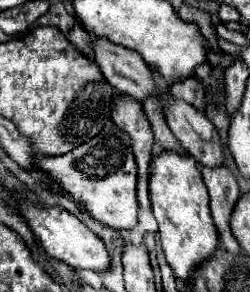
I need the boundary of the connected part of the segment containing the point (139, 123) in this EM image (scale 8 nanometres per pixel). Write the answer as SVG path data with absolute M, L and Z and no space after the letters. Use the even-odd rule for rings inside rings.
M120 95L112 119L120 129L124 129L132 139L134 157L138 163L138 203L142 209L152 211L148 199L148 175L150 175L150 159L152 159L152 143L154 133L142 109L142 103L130 95Z

